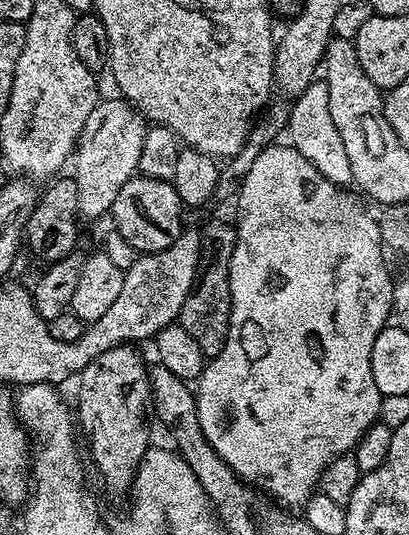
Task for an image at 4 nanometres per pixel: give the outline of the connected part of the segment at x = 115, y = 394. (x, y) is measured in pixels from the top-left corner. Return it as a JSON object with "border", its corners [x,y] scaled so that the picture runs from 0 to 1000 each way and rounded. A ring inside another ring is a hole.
{"border":[[[308,643],[284,647],[222,673],[213,688],[203,688],[193,701],[198,731],[188,736],[186,776],[198,778],[198,796],[218,817],[218,849],[247,884],[247,893],[271,916],[306,918],[323,910],[325,892],[335,886],[335,871],[347,852],[367,839],[364,781],[369,789],[369,761],[374,755],[374,727],[364,721],[364,684],[345,671],[342,652]]]}

